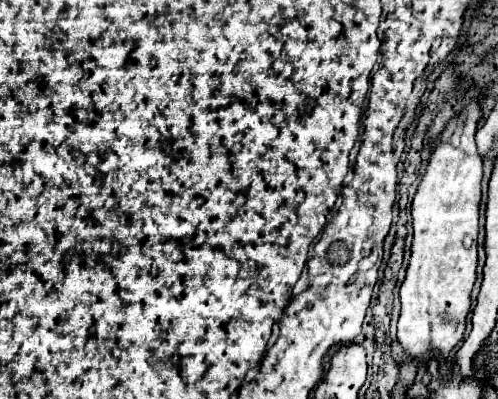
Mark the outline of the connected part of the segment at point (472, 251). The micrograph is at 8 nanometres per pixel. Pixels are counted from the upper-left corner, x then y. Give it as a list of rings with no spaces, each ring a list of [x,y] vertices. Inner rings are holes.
[[[472,99],[448,121],[430,153],[426,173],[412,201],[414,241],[406,281],[400,287],[402,315],[398,319],[398,341],[412,361],[432,351],[446,357],[464,333],[478,265],[476,239],[482,197],[482,155],[476,149],[474,135],[480,119],[482,107],[478,99]]]

